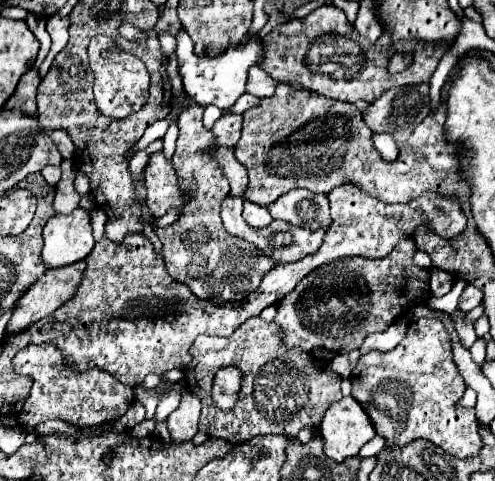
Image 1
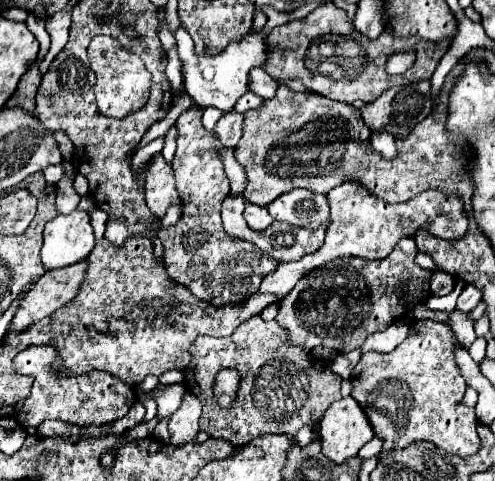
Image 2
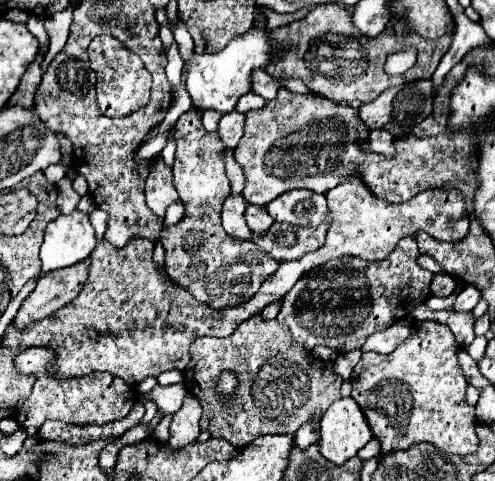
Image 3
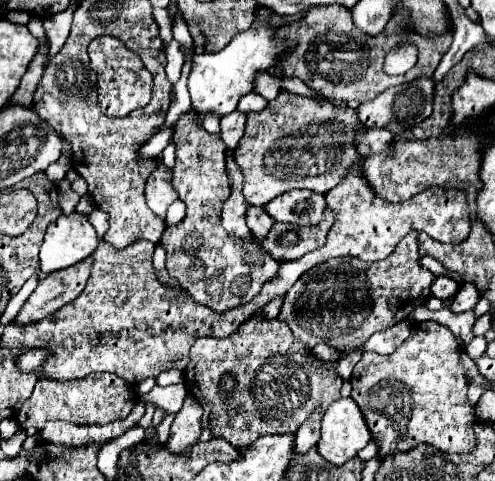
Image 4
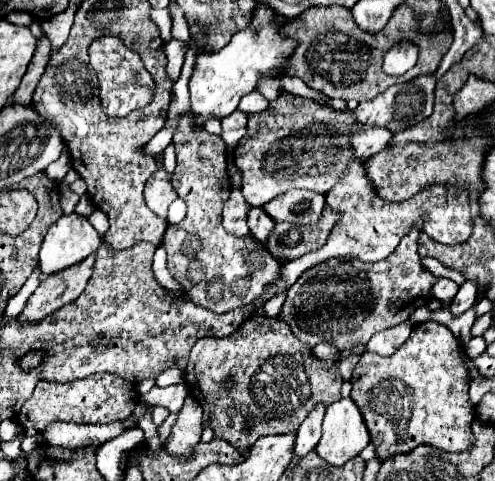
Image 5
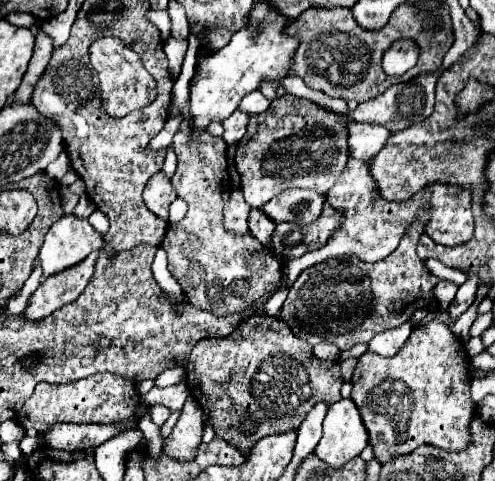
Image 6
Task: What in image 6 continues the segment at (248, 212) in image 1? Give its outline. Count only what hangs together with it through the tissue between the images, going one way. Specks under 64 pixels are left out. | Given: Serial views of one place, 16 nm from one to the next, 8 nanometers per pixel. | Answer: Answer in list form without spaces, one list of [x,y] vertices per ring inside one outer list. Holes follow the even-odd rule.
[[[252,210],[248,222],[250,222],[250,232],[260,240],[260,244],[264,248],[270,248],[272,234],[276,230],[276,224],[272,220],[268,220],[260,210]]]

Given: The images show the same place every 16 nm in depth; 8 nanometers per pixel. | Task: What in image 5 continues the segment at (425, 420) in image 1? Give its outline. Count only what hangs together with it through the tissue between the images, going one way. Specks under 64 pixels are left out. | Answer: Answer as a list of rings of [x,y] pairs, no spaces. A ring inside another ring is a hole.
[[[426,322],[412,329],[410,338],[400,346],[400,350],[386,358],[380,354],[364,352],[352,374],[352,400],[364,416],[364,424],[370,432],[370,442],[376,448],[376,458],[380,462],[396,456],[408,454],[420,444],[436,444],[436,448],[446,452],[464,452],[472,446],[470,424],[474,420],[474,404],[468,398],[470,378],[464,368],[464,348],[440,322]]]

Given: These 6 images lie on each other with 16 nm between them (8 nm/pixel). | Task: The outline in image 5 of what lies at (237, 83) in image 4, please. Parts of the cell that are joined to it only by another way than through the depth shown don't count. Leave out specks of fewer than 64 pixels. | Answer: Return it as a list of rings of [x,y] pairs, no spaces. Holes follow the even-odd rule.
[[[256,4],[256,12],[252,12],[252,24],[244,32],[236,32],[228,46],[224,46],[214,56],[196,56],[194,74],[190,78],[190,114],[196,128],[204,128],[206,120],[210,118],[222,120],[224,116],[230,116],[238,108],[240,98],[256,90],[262,76],[286,76],[290,56],[298,42],[294,38],[282,36],[282,26],[282,16],[278,16],[266,4]]]

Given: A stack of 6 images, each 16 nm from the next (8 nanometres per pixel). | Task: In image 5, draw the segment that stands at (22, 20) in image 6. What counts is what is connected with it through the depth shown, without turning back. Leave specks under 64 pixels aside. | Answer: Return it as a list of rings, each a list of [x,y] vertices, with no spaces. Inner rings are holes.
[[[10,12],[6,18],[8,18],[12,24],[18,24],[18,26],[30,26],[32,20],[34,20],[34,16],[28,14],[28,12]]]

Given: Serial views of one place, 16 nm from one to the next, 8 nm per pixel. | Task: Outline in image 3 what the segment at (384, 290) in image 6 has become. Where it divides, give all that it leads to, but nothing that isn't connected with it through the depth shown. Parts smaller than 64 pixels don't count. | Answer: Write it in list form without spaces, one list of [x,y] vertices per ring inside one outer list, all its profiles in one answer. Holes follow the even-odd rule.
[[[416,234],[402,238],[396,250],[388,258],[378,262],[364,262],[360,258],[330,260],[328,264],[316,266],[314,270],[306,272],[300,278],[300,282],[294,284],[294,288],[282,300],[282,308],[276,320],[280,320],[280,324],[286,324],[292,332],[292,338],[308,350],[312,350],[318,344],[326,344],[338,352],[356,350],[364,344],[364,340],[368,340],[368,336],[406,318],[416,306],[424,304],[432,296],[430,282],[434,274],[430,270],[424,272],[424,268],[420,268],[416,260],[418,260]]]

